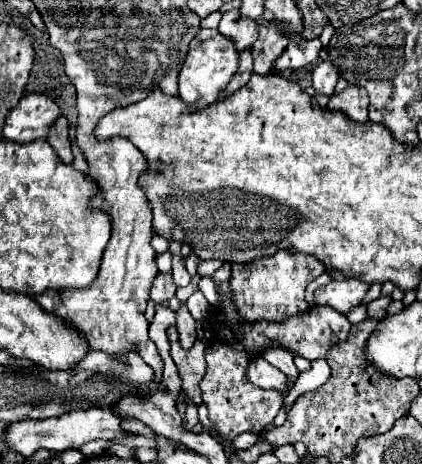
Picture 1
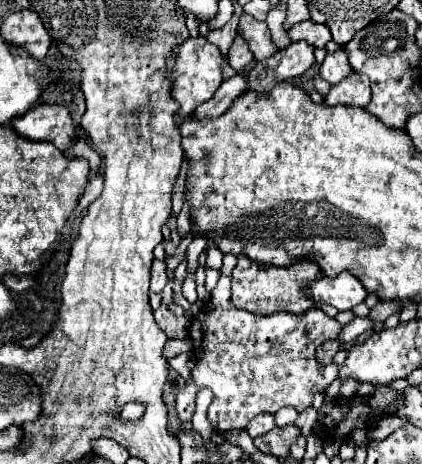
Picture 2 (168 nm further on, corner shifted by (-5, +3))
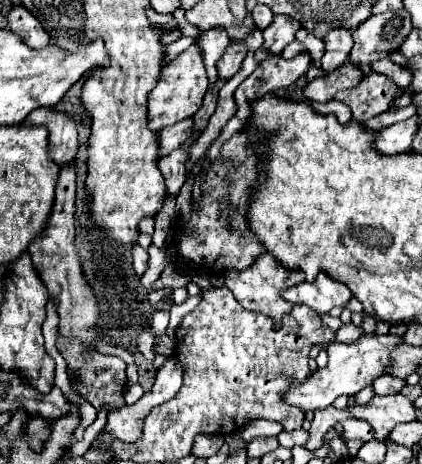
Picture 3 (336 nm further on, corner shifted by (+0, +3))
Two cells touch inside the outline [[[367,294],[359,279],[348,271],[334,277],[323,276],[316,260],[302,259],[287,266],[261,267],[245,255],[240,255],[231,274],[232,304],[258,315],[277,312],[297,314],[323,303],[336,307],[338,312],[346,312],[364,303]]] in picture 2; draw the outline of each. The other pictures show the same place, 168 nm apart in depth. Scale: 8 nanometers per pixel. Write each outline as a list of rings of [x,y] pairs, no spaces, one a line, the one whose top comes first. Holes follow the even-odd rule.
[[[240,255],[237,256],[236,266],[231,274],[232,304],[238,309],[258,315],[271,315],[277,312],[302,313],[318,306],[311,295],[307,294],[307,288],[309,283],[322,276],[322,270],[316,260],[302,259],[287,266],[261,267],[245,255]]]
[[[342,271],[334,277],[322,276],[309,283],[307,294],[317,305],[327,303],[336,307],[338,312],[346,312],[364,303],[368,293],[359,279],[348,271]]]

